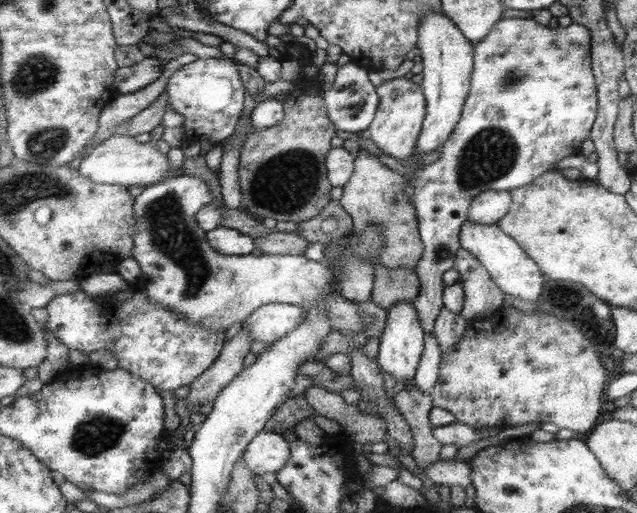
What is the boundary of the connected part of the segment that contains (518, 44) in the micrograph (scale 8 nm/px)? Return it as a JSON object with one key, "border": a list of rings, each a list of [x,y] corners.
{"border":[[[503,18],[473,46],[473,73],[469,98],[466,99],[459,122],[439,149],[439,158],[413,175],[405,162],[382,153],[375,158],[403,173],[413,185],[411,201],[417,211],[425,253],[417,263],[416,272],[421,292],[413,300],[422,321],[425,335],[434,333],[434,323],[442,311],[443,273],[452,268],[460,246],[460,229],[467,219],[470,200],[482,191],[508,191],[526,186],[552,165],[568,155],[580,155],[580,143],[589,135],[597,113],[597,89],[590,59],[589,29],[572,22],[566,27],[542,26],[531,18]]]}

